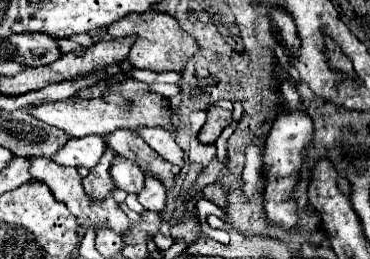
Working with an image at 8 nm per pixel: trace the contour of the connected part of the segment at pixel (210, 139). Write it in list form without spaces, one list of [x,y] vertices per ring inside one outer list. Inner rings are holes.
[[[210,107],[208,119],[198,133],[198,141],[206,143],[206,145],[214,143],[218,139],[218,135],[222,133],[222,129],[230,123],[232,123],[232,111],[226,111],[226,109],[220,109],[220,107]]]

